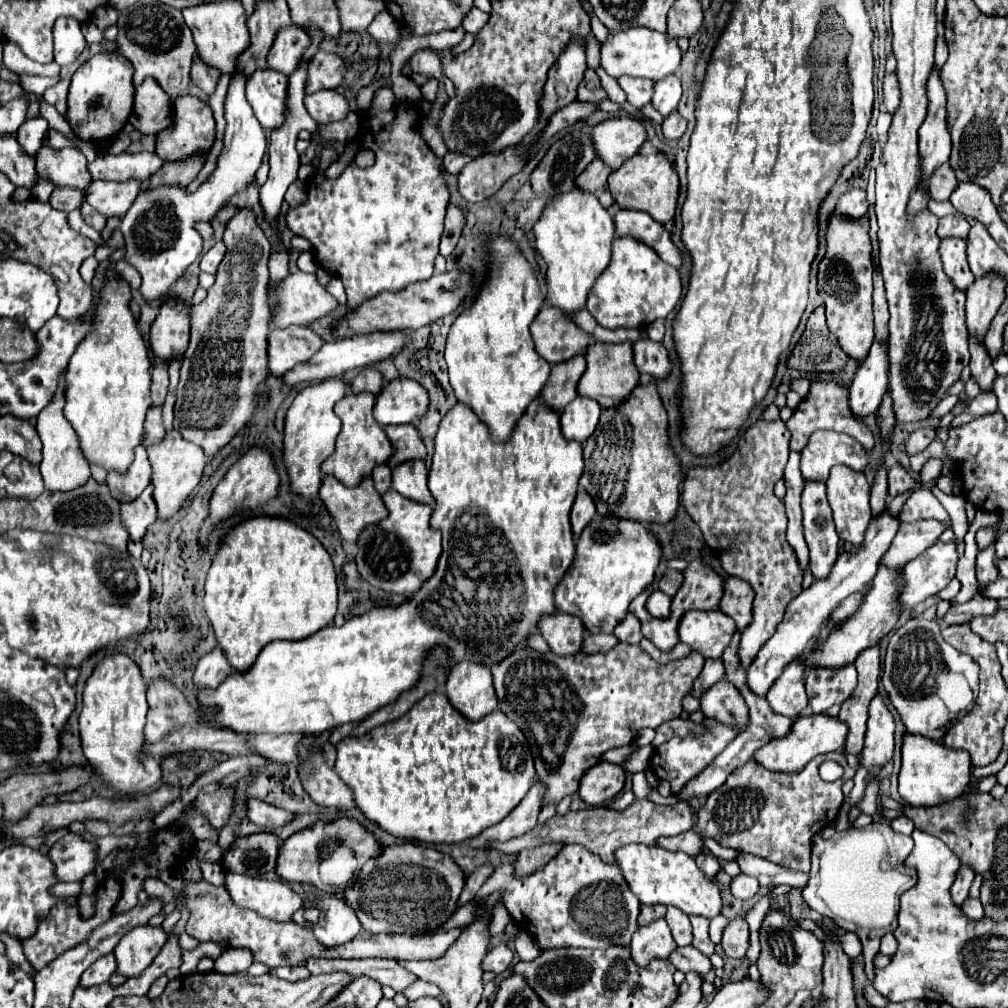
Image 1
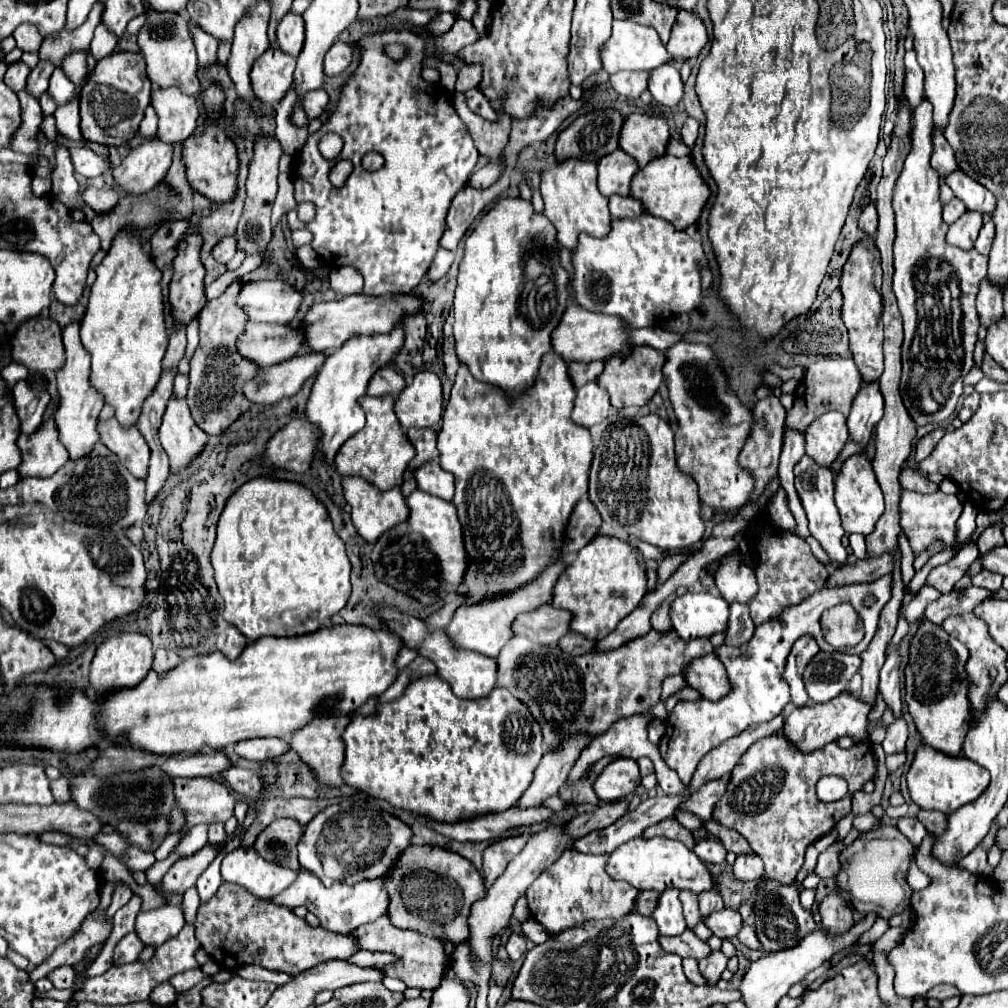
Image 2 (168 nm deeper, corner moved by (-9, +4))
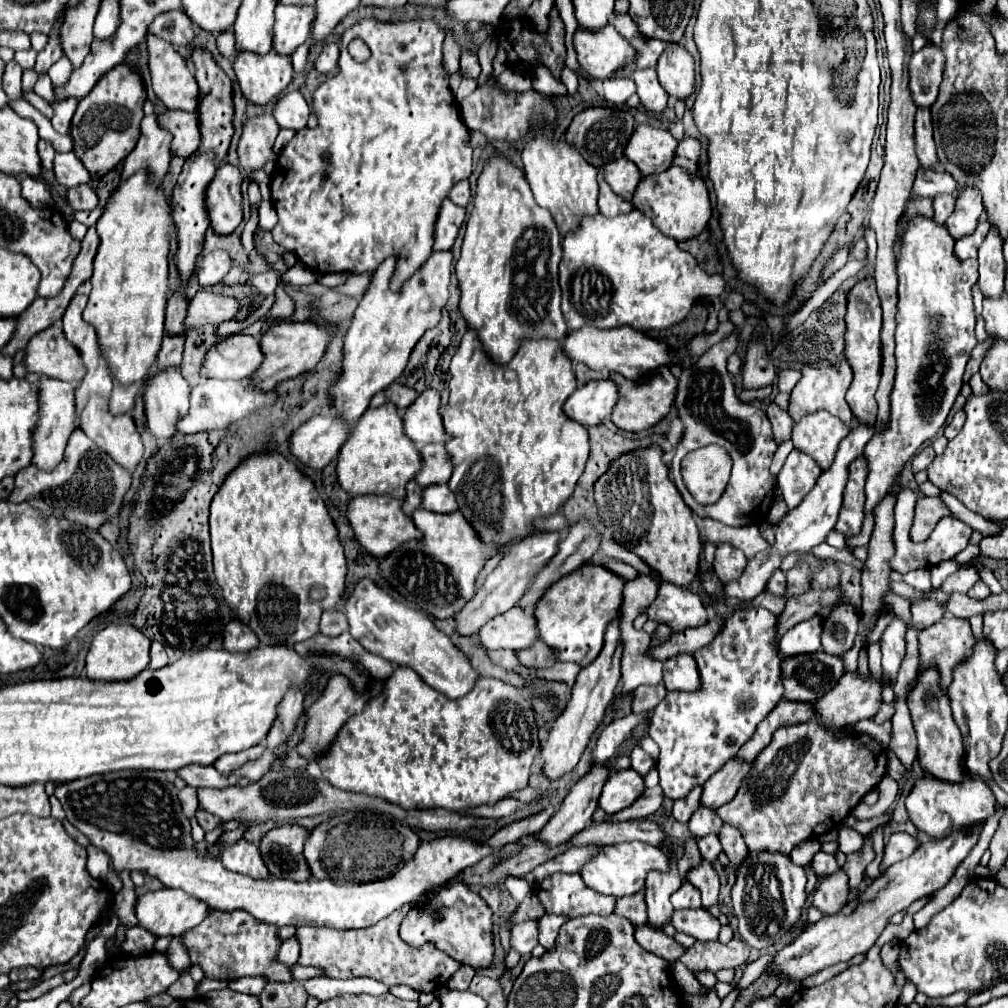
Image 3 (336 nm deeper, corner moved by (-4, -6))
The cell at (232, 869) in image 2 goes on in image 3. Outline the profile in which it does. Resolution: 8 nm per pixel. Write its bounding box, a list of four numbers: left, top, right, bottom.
[220,840,270,878]

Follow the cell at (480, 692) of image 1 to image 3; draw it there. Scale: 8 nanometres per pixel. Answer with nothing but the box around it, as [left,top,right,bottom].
[346,578,478,700]

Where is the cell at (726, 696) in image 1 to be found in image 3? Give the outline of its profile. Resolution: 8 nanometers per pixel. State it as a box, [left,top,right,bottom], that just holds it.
[664,656,702,692]

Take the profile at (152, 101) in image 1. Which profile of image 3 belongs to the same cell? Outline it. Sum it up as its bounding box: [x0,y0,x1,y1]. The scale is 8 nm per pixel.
[158,110,200,158]

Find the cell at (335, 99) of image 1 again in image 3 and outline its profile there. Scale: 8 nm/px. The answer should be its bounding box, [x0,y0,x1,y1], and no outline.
[274,90,310,130]

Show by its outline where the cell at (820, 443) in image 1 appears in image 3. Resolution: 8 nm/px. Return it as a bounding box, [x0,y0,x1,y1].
[792,410,850,470]

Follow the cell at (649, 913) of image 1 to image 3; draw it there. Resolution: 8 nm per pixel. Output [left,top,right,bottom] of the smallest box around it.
[614,892,646,926]

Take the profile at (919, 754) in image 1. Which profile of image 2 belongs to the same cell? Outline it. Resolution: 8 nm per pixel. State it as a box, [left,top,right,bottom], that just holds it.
[907,746,989,814]

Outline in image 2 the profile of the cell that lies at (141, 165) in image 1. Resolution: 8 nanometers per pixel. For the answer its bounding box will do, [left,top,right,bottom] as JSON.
[71,148,105,178]

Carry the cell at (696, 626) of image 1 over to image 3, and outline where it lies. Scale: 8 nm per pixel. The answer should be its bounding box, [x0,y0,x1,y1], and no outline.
[646,582,708,634]

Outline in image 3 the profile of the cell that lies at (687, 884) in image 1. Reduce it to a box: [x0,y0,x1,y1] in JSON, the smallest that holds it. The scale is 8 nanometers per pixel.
[580,842,670,898]

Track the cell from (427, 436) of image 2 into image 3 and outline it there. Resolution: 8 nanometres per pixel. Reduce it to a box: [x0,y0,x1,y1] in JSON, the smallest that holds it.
[414,444,452,486]

